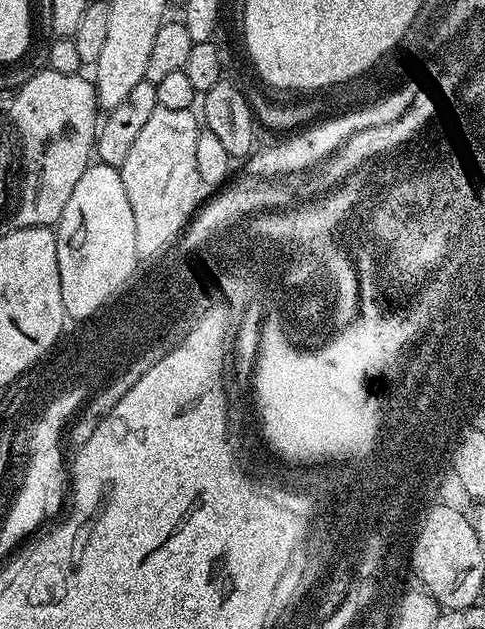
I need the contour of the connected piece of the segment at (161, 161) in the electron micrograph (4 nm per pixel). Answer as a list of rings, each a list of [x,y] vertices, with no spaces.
[[[158,107],[147,119],[147,124],[139,131],[131,152],[119,167],[123,187],[127,187],[127,199],[131,199],[131,209],[137,216],[138,240],[142,253],[154,253],[168,242],[169,237],[180,228],[185,217],[197,212],[202,204],[203,186],[199,179],[199,166],[195,164],[195,143],[199,132],[199,117],[193,109],[167,111]]]

